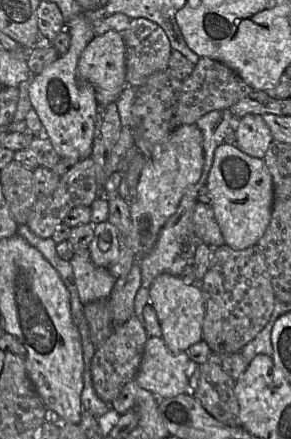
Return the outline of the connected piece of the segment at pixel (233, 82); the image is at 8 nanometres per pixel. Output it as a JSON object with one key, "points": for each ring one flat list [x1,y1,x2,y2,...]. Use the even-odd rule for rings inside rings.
{"points":[[202,57,191,75,182,83,175,111,177,127,196,124,202,116,211,111,229,109,253,91,251,86,225,64]]}

